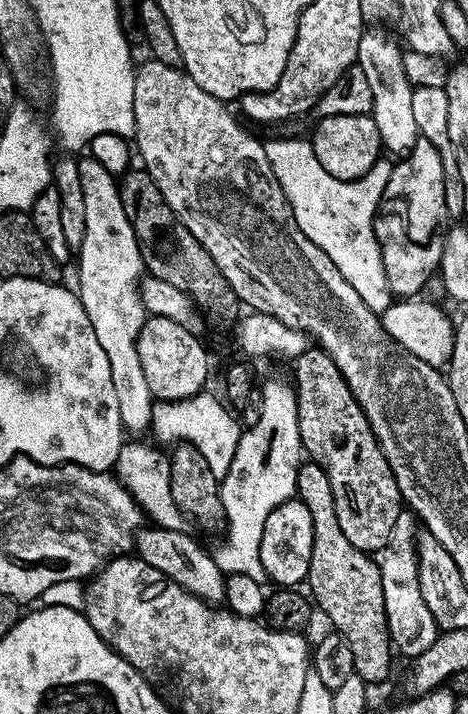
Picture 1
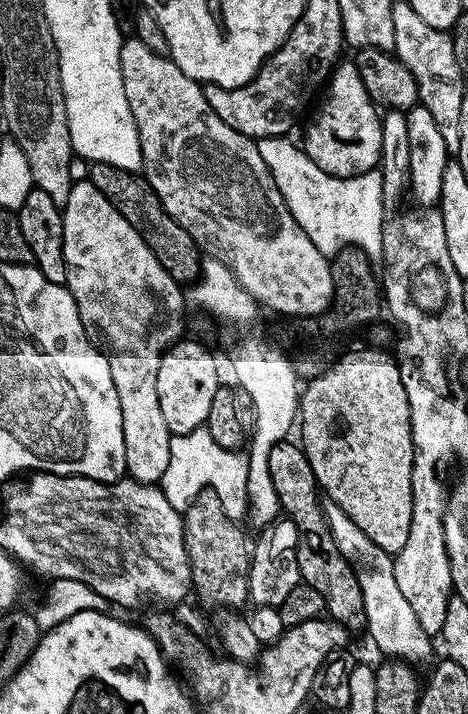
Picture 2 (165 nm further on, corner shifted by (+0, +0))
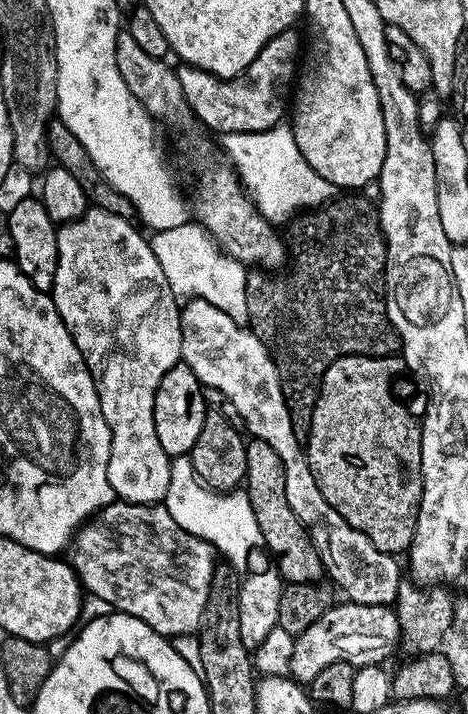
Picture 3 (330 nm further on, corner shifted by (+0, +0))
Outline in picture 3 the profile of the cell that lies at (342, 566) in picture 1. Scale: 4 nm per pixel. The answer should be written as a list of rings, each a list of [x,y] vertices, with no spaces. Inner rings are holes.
[[[249,439],[247,446],[244,484],[258,520],[263,547],[274,557],[280,577],[288,584],[315,584],[323,581],[326,573],[316,543],[294,510],[290,510],[290,502],[286,502],[286,474],[282,458],[278,458],[274,446],[261,440]]]

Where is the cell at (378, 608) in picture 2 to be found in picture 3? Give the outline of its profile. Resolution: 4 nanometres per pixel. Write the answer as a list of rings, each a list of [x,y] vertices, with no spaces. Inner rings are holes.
[[[189,299],[181,307],[180,325],[182,363],[194,370],[201,384],[217,387],[222,394],[226,394],[226,398],[234,402],[234,407],[241,414],[245,429],[252,431],[255,439],[274,446],[278,458],[282,458],[286,474],[286,502],[290,502],[290,510],[294,510],[316,543],[327,579],[337,589],[340,587],[351,603],[395,605],[402,579],[400,568],[396,565],[397,557],[378,550],[374,542],[366,538],[366,534],[354,530],[354,526],[350,526],[346,518],[342,518],[342,514],[338,514],[338,510],[334,510],[334,506],[322,498],[322,490],[318,490],[305,445],[294,434],[292,419],[282,398],[278,370],[266,346],[252,333],[251,328],[234,322],[230,314],[222,314],[218,306],[210,306],[210,302],[205,300]]]

